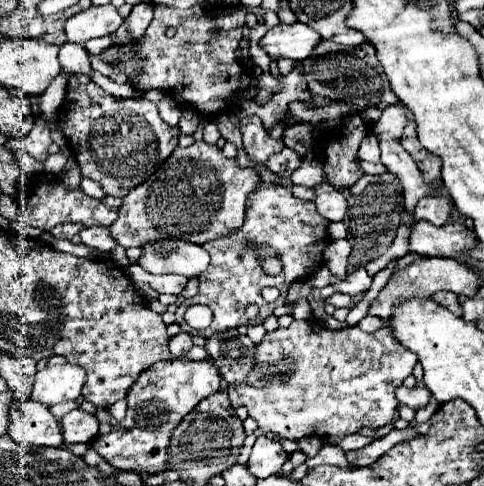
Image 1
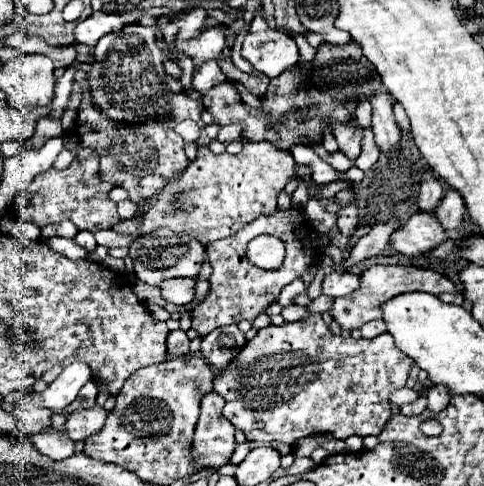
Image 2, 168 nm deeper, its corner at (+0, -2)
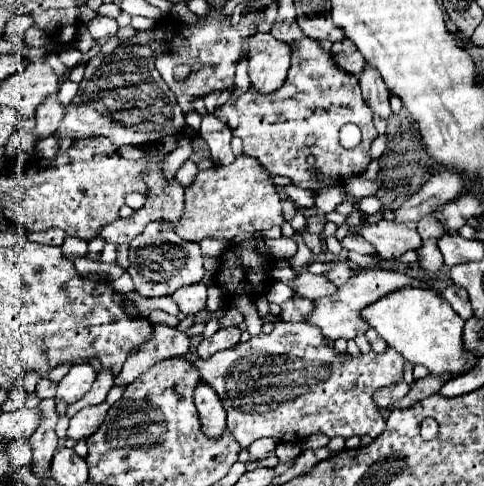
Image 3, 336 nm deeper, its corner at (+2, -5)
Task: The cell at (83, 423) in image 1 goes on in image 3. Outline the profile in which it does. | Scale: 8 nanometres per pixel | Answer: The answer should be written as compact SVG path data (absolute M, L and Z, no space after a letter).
M97 404L91 408L83 408L81 412L77 412L71 420L69 420L69 428L67 428L67 438L73 440L83 440L89 438L91 434L95 434L95 430L101 426L105 414L109 410L109 404Z

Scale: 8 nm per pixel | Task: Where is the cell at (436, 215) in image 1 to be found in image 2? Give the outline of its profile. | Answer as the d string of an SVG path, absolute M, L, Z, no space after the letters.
M449 191L441 199L435 213L437 213L437 219L443 225L443 229L451 231L451 229L457 229L461 225L463 215L465 215L465 203L463 203L461 195L457 195L457 191Z

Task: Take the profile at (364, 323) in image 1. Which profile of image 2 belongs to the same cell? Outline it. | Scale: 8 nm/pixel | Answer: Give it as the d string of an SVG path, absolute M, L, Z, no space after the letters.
M383 319L371 321L371 323L367 323L367 325L361 327L361 335L363 335L365 339L373 339L373 337L377 337L377 335L381 335L381 333L385 333L385 321L383 321Z

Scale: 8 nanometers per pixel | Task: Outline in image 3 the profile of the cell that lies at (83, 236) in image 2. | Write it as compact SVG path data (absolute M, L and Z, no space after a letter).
M67 236L61 250L63 250L63 254L67 254L67 258L77 258L77 256L85 256L89 252L89 246L83 238Z

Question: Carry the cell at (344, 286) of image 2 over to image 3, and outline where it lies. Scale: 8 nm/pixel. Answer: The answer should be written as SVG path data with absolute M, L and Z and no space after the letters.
M299 272L299 278L293 284L293 290L297 290L307 300L319 300L325 296L337 294L337 286L329 282L327 276L315 276L311 272Z

